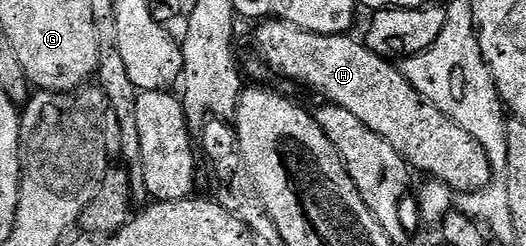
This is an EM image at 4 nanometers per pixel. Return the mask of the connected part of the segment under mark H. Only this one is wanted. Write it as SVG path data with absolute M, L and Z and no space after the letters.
M272 17L261 22L256 31L256 51L268 62L272 71L277 71L284 79L292 83L301 83L320 95L325 95L328 103L338 105L349 113L354 113L362 125L370 125L378 137L390 141L394 149L408 162L413 172L425 171L437 183L445 183L453 192L480 193L492 179L494 168L492 162L486 157L486 149L466 129L459 127L446 113L442 113L429 99L424 99L406 81L403 70L384 59L378 53L368 48L367 42L351 39L351 34L319 35L310 33L306 29L298 29L292 23L283 23L280 19Z

